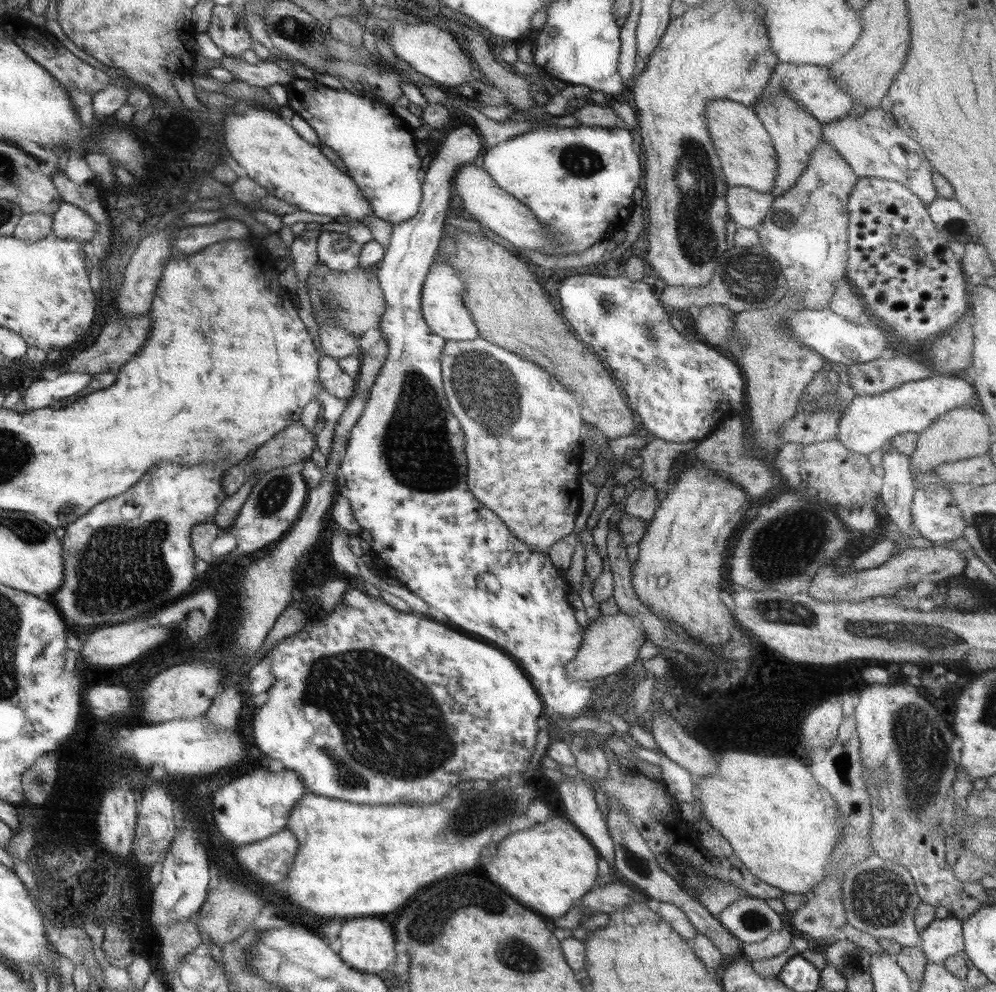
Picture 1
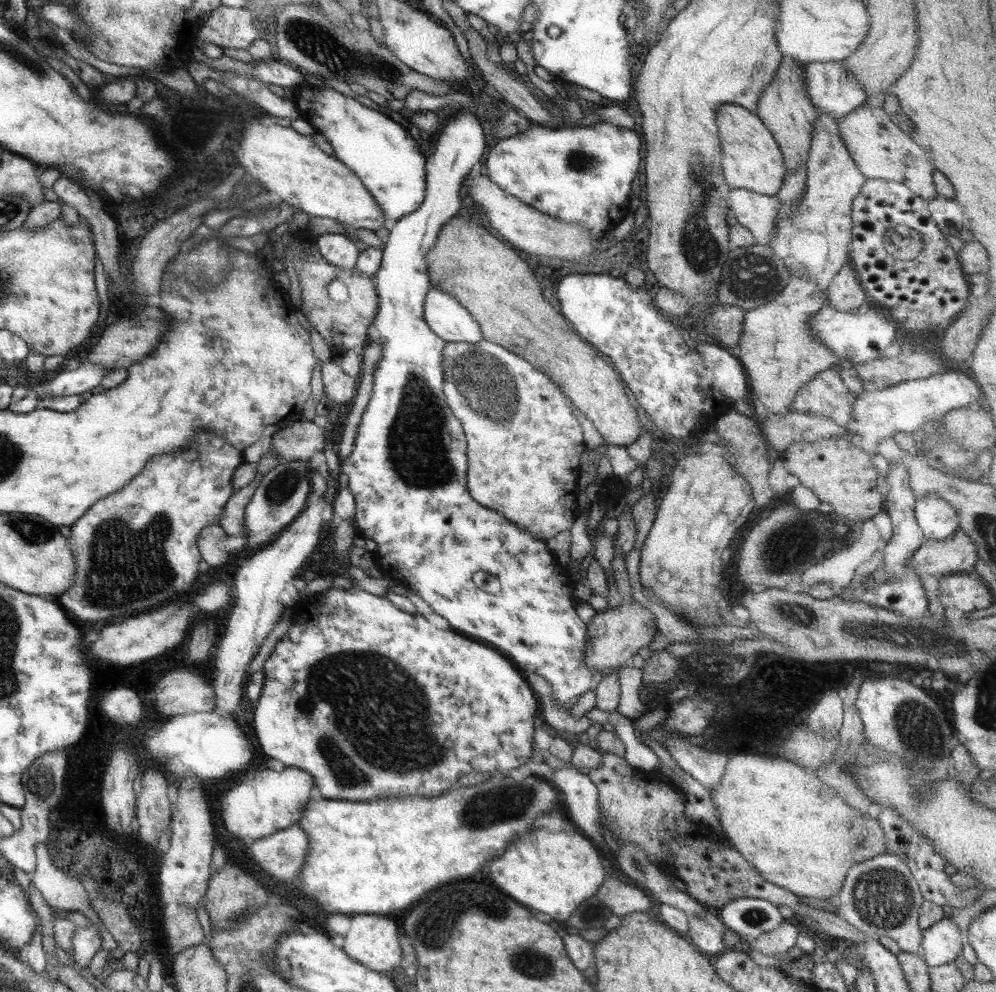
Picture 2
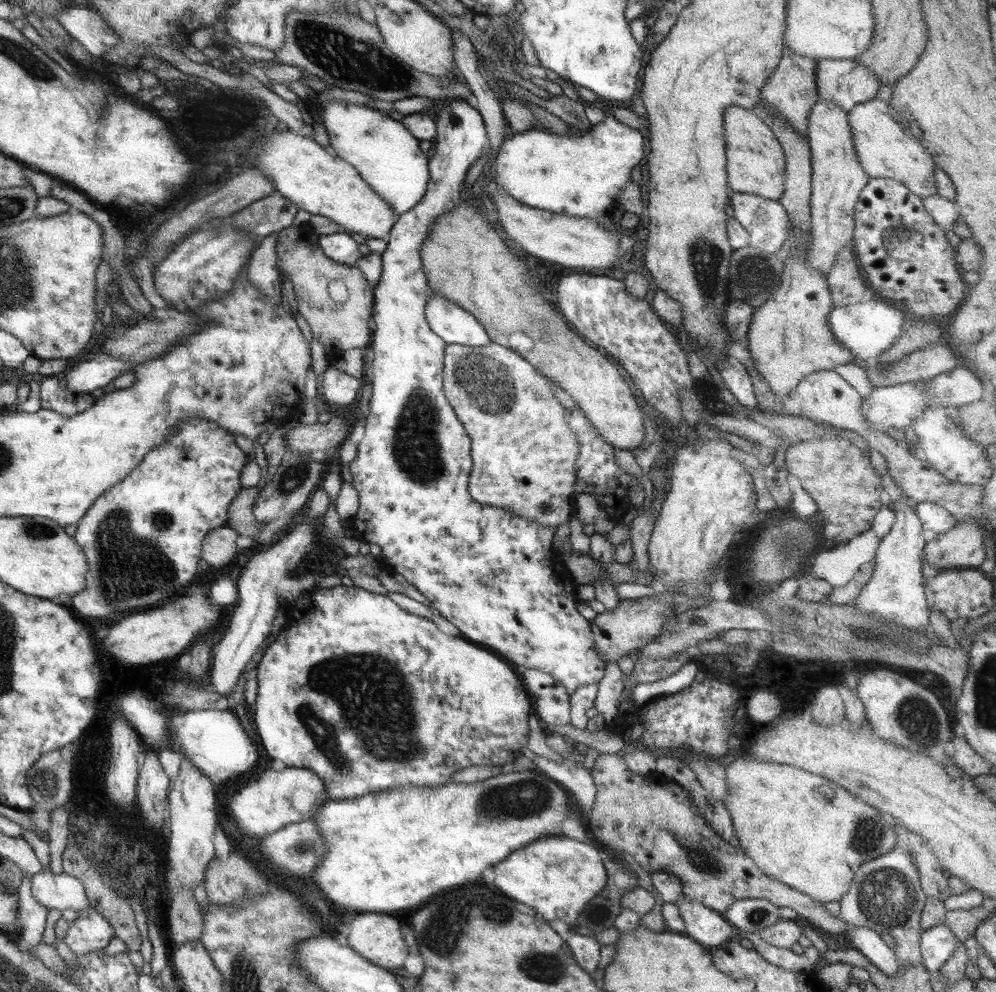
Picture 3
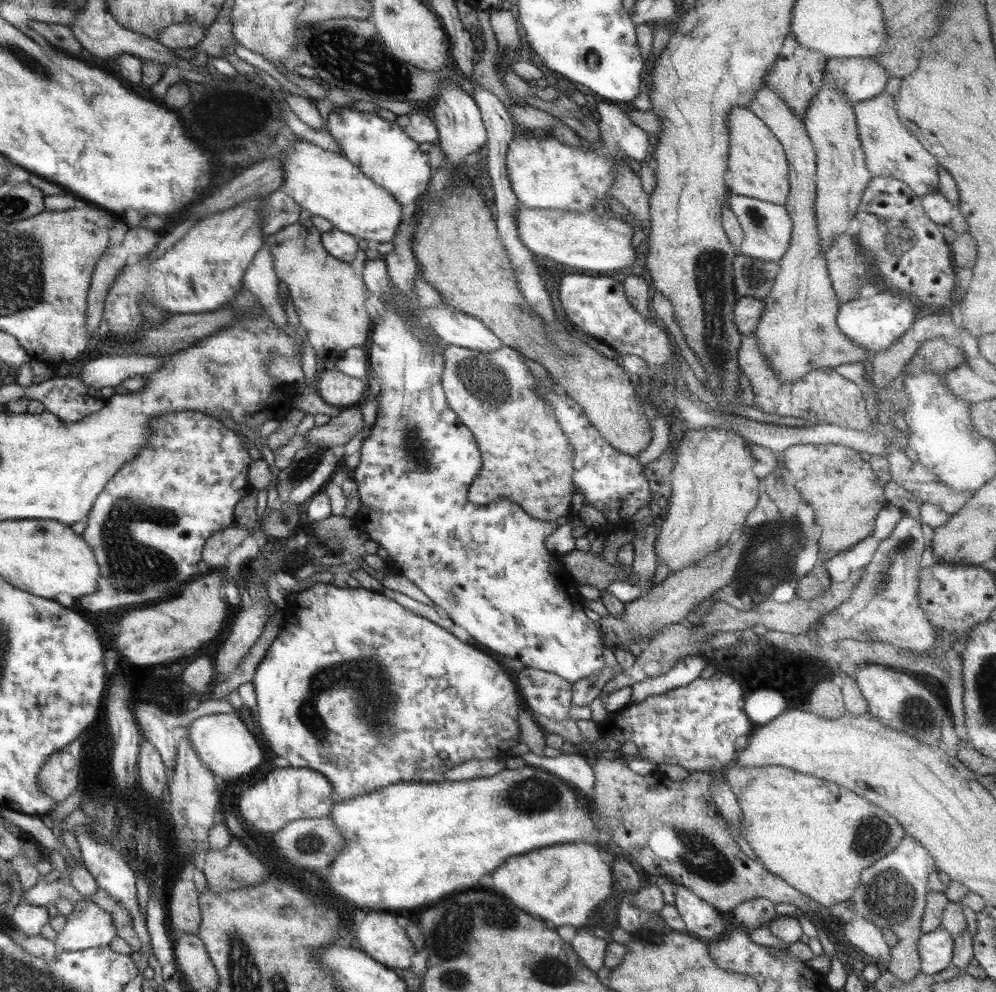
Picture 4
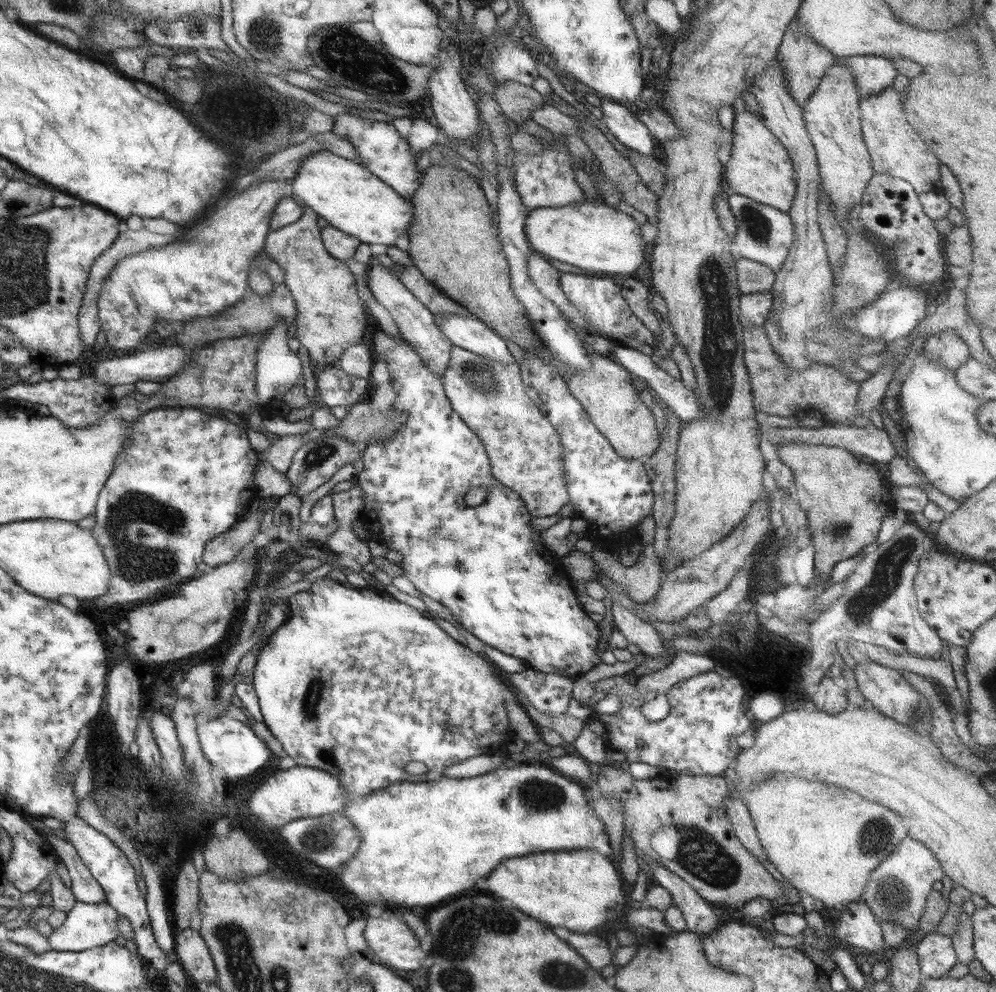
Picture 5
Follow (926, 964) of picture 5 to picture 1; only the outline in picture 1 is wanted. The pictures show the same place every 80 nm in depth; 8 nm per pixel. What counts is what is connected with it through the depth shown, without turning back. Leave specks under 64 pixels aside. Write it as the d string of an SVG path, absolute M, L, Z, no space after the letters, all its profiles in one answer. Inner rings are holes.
M953 916L936 918L920 933L921 951L925 952L930 963L942 964L948 957L959 955L964 950L962 920Z

